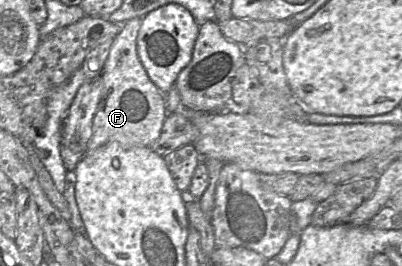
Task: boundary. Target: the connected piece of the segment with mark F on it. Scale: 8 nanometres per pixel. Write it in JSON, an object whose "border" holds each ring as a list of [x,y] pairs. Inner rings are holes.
{"border":[[[141,17],[126,21],[113,39],[100,74],[103,91],[93,118],[87,151],[95,150],[109,141],[117,141],[123,147],[150,147],[160,136],[167,110],[164,94],[150,80],[137,54],[141,22]]]}

